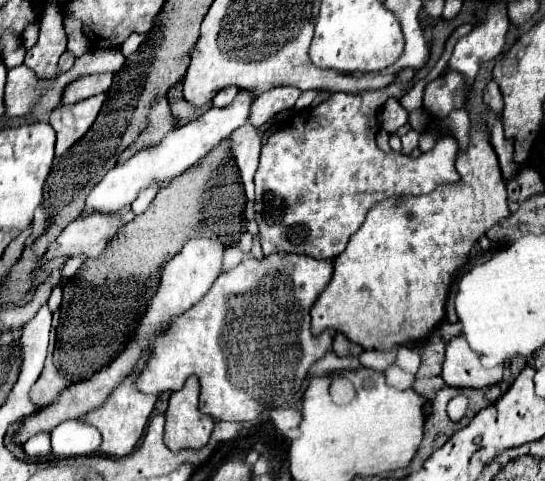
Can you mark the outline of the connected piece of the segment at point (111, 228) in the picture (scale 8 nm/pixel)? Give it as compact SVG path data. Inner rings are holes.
M97 212L87 218L77 218L49 246L45 256L39 260L39 266L45 266L49 260L59 256L99 256L121 226L119 214L107 216Z

